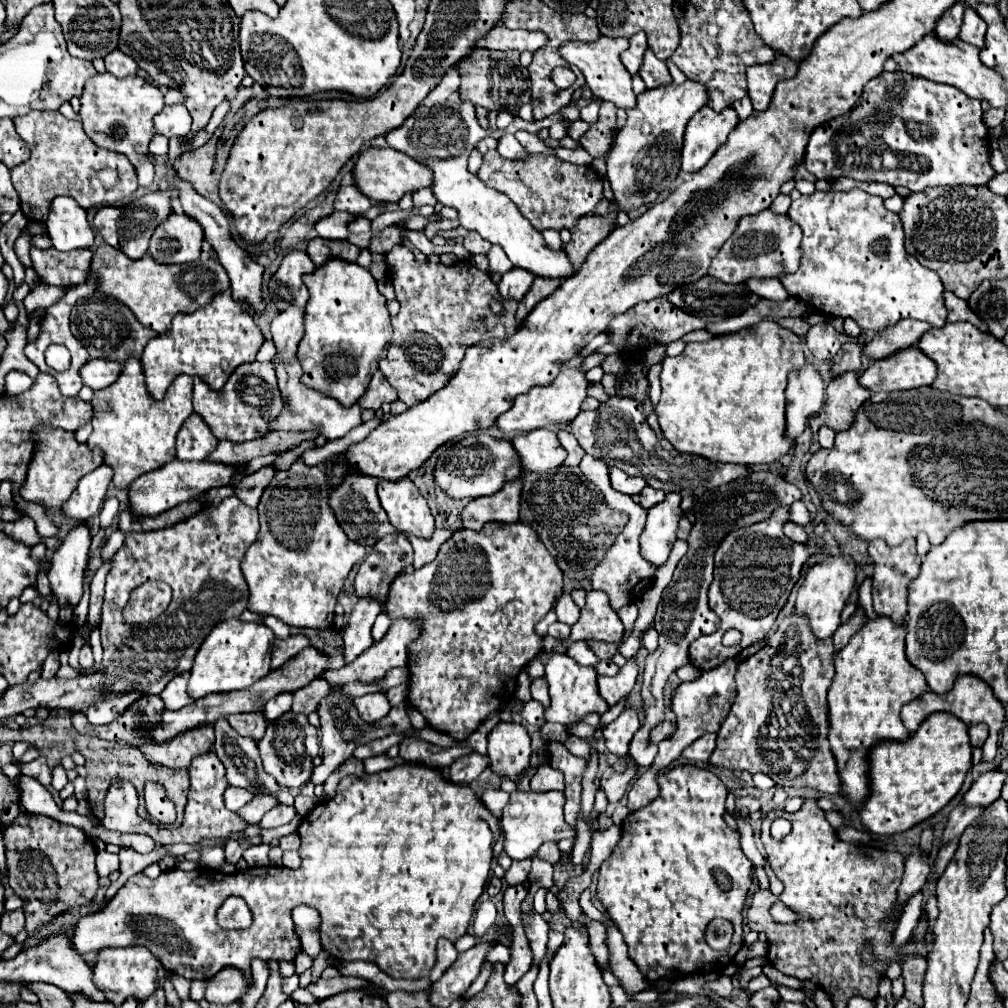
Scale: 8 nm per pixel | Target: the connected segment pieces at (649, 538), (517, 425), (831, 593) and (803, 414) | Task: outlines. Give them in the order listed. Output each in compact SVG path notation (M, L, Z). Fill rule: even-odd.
M666 494L666 500L648 510L646 528L640 534L640 554L652 566L666 564L672 544L676 540L676 528L682 518L678 494Z
M574 356L568 364L564 364L564 368L560 368L560 376L550 386L536 386L532 388L532 392L518 396L514 400L514 406L508 412L504 412L500 420L496 420L496 426L500 428L500 432L504 434L530 432L530 430L538 430L538 428L546 428L554 424L572 422L580 412L580 404L584 402L586 388L588 388L586 374L578 370L580 364L582 364L582 358Z
M826 556L822 564L816 564L806 570L804 582L798 590L794 612L808 618L810 628L818 640L832 638L836 628L842 624L840 614L850 598L850 592L854 590L854 582L856 582L856 566L848 556Z
M806 362L802 370L792 370L788 378L788 436L798 438L806 420L822 408L824 382L812 362Z

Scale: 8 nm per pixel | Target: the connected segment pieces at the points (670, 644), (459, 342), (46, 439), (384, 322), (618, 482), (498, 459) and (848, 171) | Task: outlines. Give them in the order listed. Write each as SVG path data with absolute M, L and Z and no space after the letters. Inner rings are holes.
M751 471L748 478L734 480L726 486L708 490L704 496L694 498L694 512L696 512L696 524L692 526L690 538L688 538L688 552L678 562L674 570L674 578L670 586L662 592L662 602L658 606L658 614L654 618L654 626L660 634L658 648L648 654L646 668L644 668L644 682L642 682L642 708L646 714L644 724L636 732L630 744L632 760L638 766L648 768L654 762L654 756L658 752L658 746L648 740L650 730L665 720L676 722L676 715L670 707L664 704L664 686L668 682L668 676L676 672L680 666L688 664L688 646L702 634L712 634L718 630L718 616L708 606L708 586L712 582L712 566L714 566L714 550L722 542L722 538L732 532L734 528L750 526L754 522L766 520L778 506L790 506L792 502L800 500L800 489L786 481L784 486L783 476L771 471Z
M396 244L386 254L386 264L400 312L392 318L394 334L386 358L380 360L380 370L406 406L420 404L444 388L458 372L466 348L490 338L504 340L516 332L514 314L496 316L488 308L490 298L500 300L500 296L490 274L478 270L474 264L444 266L430 260L418 264L412 248L404 244Z
M38 428L34 432L34 442L36 442L36 452L28 466L28 476L20 490L20 496L44 508L60 508L76 490L80 478L96 470L100 464L104 464L104 452L100 452L100 448L88 448L86 444L78 444L74 434L66 430Z
M336 258L316 268L314 274L304 276L304 284L310 292L310 300L306 304L304 318L306 334L298 346L298 358L302 360L304 368L302 382L308 388L314 388L326 396L336 398L344 406L352 406L360 400L360 396L364 396L372 374L378 370L378 360L386 354L386 346L392 334L386 298L378 292L376 280L368 272L368 268L362 268L356 262L344 262Z
M610 468L610 480L612 480L612 488L622 492L622 494L628 494L628 496L636 496L642 492L646 484L646 480L642 476L628 476L626 472L622 472L620 468Z
M480 432L476 436L468 436L466 440L458 442L458 444L446 446L446 456L438 458L438 464L434 470L438 486L444 492L448 492L448 496L452 496L456 500L464 500L464 502L470 498L496 494L506 482L516 480L520 474L522 474L522 468L520 468L520 462L516 458L516 450L512 448L512 444L506 440L494 440L484 432ZM504 460L510 464L510 468L506 468L506 472L500 466L500 464L504 464Z
M884 72L872 78L852 112L818 126L810 134L804 164L820 180L848 176L854 180L906 186L910 192L946 184L988 184L996 176L990 164L988 128L982 120L980 100L968 100L958 88L904 72ZM884 150L894 156L912 154L912 164L886 170L878 155Z

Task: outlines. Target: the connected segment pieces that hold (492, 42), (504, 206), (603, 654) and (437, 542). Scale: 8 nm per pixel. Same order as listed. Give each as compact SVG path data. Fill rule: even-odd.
M498 24L486 34L486 48L488 50L518 50L518 52L536 52L548 42L544 32L530 32L530 30L510 30L504 24Z
M462 102L462 104L446 104L442 108L420 106L402 126L388 132L386 140L390 148L404 152L410 158L432 168L434 172L432 190L438 202L458 210L458 220L466 230L474 230L490 244L502 246L513 266L524 268L540 278L558 278L558 280L570 278L576 270L568 260L566 252L550 250L542 234L534 230L534 226L520 214L520 210L508 196L488 188L476 174L468 172L466 160L476 142L486 136L488 132L480 128L472 104Z
M588 640L588 648L598 656L598 660L610 660L618 652L618 644L604 644L596 640Z
M436 530L434 536L428 538L428 540L414 538L414 536L406 534L406 536L410 538L412 546L414 546L414 552L416 552L416 554L414 554L414 568L418 570L418 568L426 566L428 562L432 562L432 560L436 558L440 546L442 546L448 538L452 538L452 534L454 534L454 530Z

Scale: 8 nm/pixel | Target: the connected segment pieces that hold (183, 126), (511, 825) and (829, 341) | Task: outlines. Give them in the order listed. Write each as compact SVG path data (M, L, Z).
M184 104L164 106L164 110L154 116L156 134L162 134L166 138L184 136L188 134L190 126L192 126L192 118L190 118L190 112L184 108Z
M514 790L510 794L508 804L504 806L504 814L500 818L500 826L506 834L504 850L514 860L524 860L534 856L534 852L548 840L562 840L562 838L574 838L576 830L564 822L564 794L562 792L522 792Z
M828 322L812 326L806 334L806 344L810 348L810 352L820 358L820 360L830 360L836 356L836 352L840 350L840 346L844 342L848 342L850 338L838 330L834 330L834 326L830 326Z

